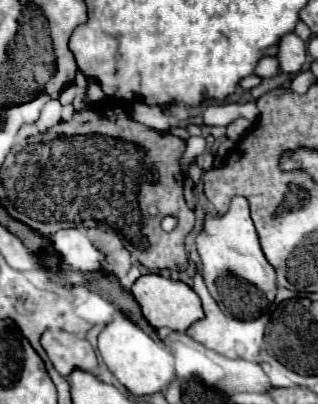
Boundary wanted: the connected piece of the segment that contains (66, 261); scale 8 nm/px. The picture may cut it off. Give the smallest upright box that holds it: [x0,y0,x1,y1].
[52,228,106,272]

